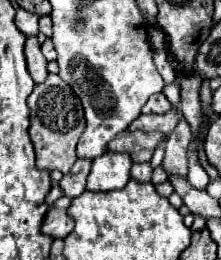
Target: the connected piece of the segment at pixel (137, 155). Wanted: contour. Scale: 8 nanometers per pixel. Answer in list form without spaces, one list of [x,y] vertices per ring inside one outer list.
[[[122,130],[112,138],[106,146],[108,152],[126,152],[130,154],[132,162],[148,162],[158,148],[158,144],[166,138],[160,132],[142,132],[142,130]]]

